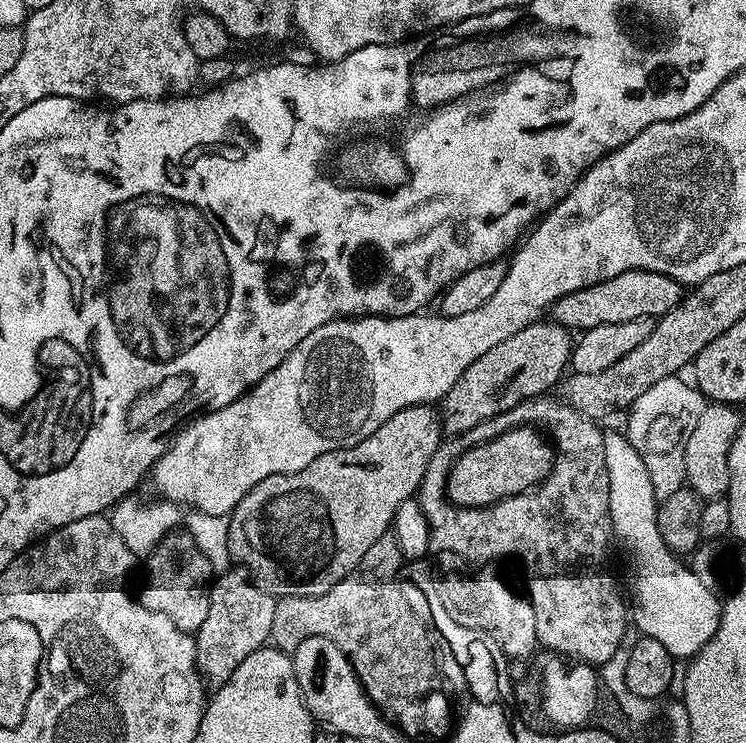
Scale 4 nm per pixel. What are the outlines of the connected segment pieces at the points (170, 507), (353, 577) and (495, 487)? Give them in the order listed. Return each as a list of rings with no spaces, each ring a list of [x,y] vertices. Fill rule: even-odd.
[[[125,498],[110,512],[110,519],[118,538],[122,538],[122,542],[126,542],[133,557],[146,558],[156,549],[156,545],[160,543],[162,537],[183,525],[188,535],[195,540],[196,547],[202,550],[202,554],[212,565],[224,566],[229,563],[228,522],[225,517],[195,510],[185,510],[181,505],[173,504],[163,498],[157,499],[157,504],[135,504],[134,501],[135,499]]]
[[[389,534],[378,538],[370,550],[362,557],[362,562],[342,578],[340,584],[330,586],[326,594],[321,596],[282,596],[274,606],[274,626],[270,637],[271,643],[282,652],[291,653],[306,638],[326,638],[334,642],[351,659],[356,677],[362,678],[372,691],[372,696],[380,702],[388,698],[416,696],[416,692],[424,692],[432,681],[432,660],[428,660],[428,644],[424,641],[424,632],[420,624],[412,620],[412,612],[408,612],[408,604],[400,600],[400,592],[392,585],[394,574],[402,571],[402,557],[395,535]]]
[[[532,426],[512,428],[485,444],[476,444],[456,459],[448,475],[447,497],[462,507],[487,508],[502,499],[530,492],[537,484],[542,484],[552,471],[553,459],[553,445],[543,431]]]

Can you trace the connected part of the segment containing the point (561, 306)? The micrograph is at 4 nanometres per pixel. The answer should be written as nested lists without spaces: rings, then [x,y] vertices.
[[[630,270],[603,280],[601,284],[591,284],[589,288],[574,290],[558,298],[550,309],[550,320],[551,323],[561,324],[569,330],[587,330],[610,322],[631,322],[633,318],[656,320],[670,310],[681,307],[685,295],[685,285],[666,274],[650,270]]]

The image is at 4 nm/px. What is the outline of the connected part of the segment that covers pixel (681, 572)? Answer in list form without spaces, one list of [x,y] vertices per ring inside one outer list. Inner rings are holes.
[[[605,429],[603,431],[603,457],[606,458],[606,470],[607,478],[610,485],[610,516],[612,524],[612,532],[615,541],[617,542],[619,551],[622,550],[622,556],[624,558],[624,570],[626,572],[626,582],[630,590],[628,593],[628,605],[629,605],[629,617],[633,627],[639,629],[638,632],[643,636],[652,637],[661,642],[662,646],[666,647],[666,650],[671,652],[672,656],[678,660],[686,660],[700,652],[702,646],[717,632],[718,622],[720,621],[720,610],[722,607],[721,601],[715,597],[715,591],[713,589],[704,588],[702,582],[698,581],[698,578],[693,577],[691,567],[681,560],[681,557],[676,553],[669,550],[666,546],[665,540],[660,534],[660,527],[657,524],[657,507],[658,501],[654,494],[654,486],[651,485],[650,474],[647,473],[646,464],[642,462],[641,455],[638,454],[634,446],[629,442],[627,435],[623,431]]]

